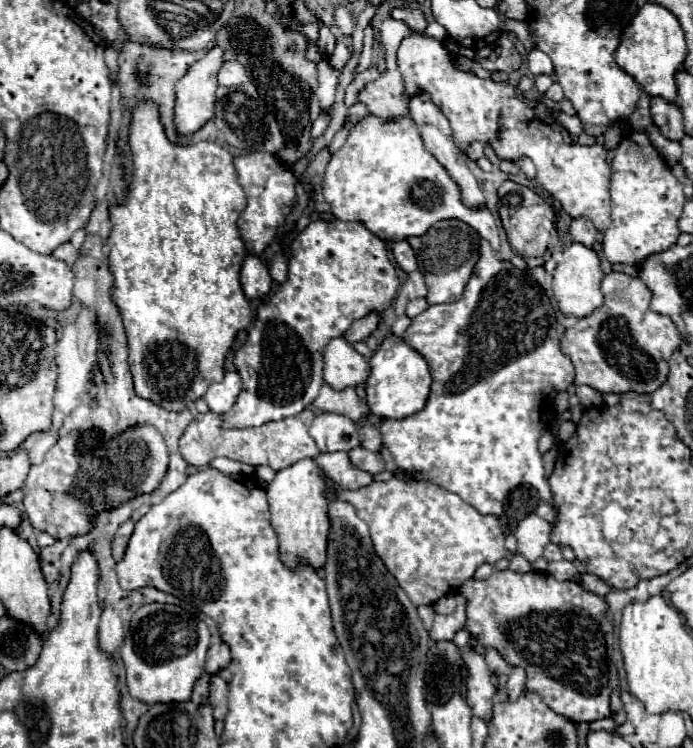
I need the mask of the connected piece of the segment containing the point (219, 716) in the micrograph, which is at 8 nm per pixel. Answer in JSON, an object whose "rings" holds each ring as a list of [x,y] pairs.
{"rings":[[[212,675],[212,683],[210,683],[210,705],[214,707],[214,719],[222,721],[228,713],[228,683],[218,677]]]}

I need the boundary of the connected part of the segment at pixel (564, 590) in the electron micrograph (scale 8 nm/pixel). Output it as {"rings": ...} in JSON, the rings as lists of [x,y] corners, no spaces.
{"rings":[[[494,571],[484,581],[468,579],[460,593],[466,597],[466,631],[474,635],[484,647],[494,647],[502,657],[516,667],[522,667],[528,675],[526,689],[538,693],[544,703],[576,723],[592,723],[610,717],[610,689],[608,689],[608,655],[606,635],[612,633],[612,615],[602,597],[586,593],[576,581],[556,581],[548,573],[514,573]]]}

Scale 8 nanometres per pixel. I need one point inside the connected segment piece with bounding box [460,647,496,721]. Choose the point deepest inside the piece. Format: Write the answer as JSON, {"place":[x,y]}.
{"place":[479,689]}

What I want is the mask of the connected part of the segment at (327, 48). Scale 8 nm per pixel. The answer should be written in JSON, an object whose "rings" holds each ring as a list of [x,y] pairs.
{"rings":[[[322,25],[322,27],[320,27],[320,41],[318,41],[318,47],[324,51],[324,55],[332,55],[334,45],[336,45],[336,39],[334,39],[332,31]]]}

